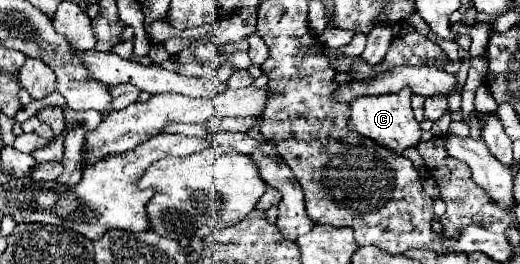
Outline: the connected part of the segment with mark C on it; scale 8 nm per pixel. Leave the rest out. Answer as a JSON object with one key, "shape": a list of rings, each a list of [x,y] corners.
{"shape":[[[399,90],[395,94],[381,94],[381,96],[365,96],[365,98],[355,98],[350,103],[351,116],[348,126],[352,131],[375,140],[377,144],[393,148],[397,154],[401,154],[409,146],[417,146],[421,138],[421,128],[419,122],[413,116],[411,108],[411,90]]]}

